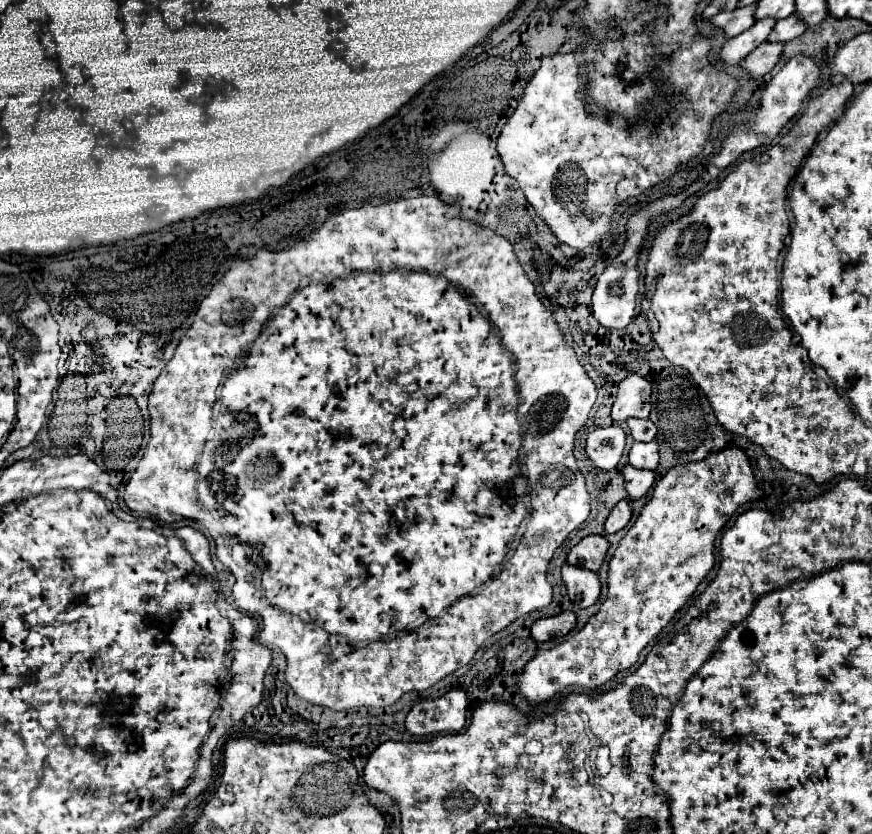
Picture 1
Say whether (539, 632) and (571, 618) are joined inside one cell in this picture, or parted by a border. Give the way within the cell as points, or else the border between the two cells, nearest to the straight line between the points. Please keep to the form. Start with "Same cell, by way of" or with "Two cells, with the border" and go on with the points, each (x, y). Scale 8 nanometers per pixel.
Same cell, by way of (555, 627)

